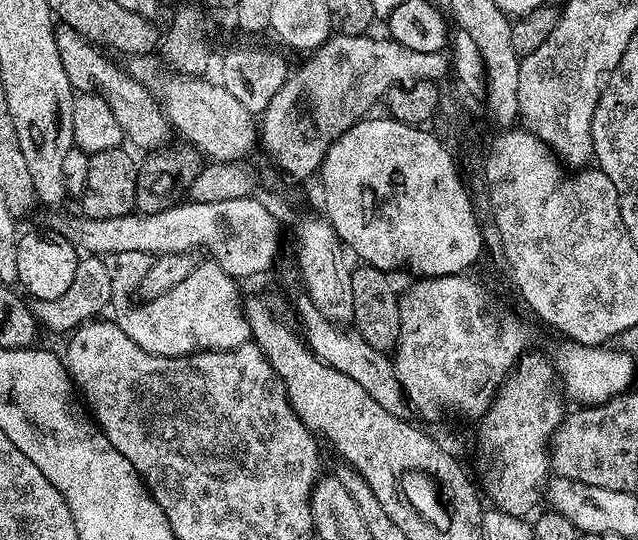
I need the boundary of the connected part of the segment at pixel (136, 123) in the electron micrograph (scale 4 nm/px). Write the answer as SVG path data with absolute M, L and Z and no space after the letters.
M58 28L56 35L59 59L63 59L63 71L67 71L67 79L71 79L71 87L78 94L94 93L107 99L111 111L115 111L115 119L119 119L119 127L125 132L125 141L134 150L156 151L170 144L169 119L165 116L165 111L158 101L147 91L147 87L131 79L122 66L120 69L115 62L108 61L104 57L106 54L100 48L97 48L92 41L85 40L74 29Z

